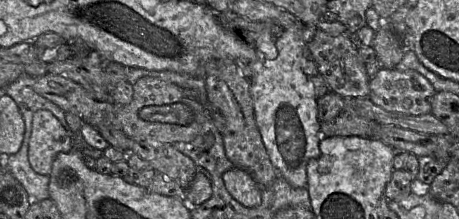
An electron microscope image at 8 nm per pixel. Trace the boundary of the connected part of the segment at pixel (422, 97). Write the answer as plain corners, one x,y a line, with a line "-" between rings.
382,68
370,78
369,88
368,98
388,112
412,116
431,114
436,90
417,71

